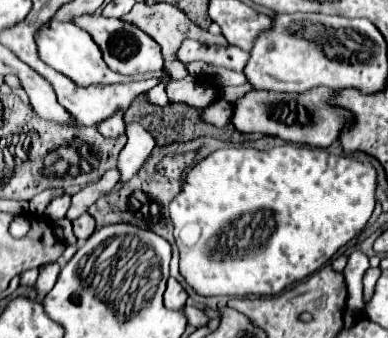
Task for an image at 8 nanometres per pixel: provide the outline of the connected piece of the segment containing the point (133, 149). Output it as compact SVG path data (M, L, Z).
M126 123L126 137L128 137L128 143L122 149L118 159L120 183L128 181L130 177L134 177L134 173L138 173L140 165L144 165L144 161L148 159L150 151L156 145L154 139L138 123Z

